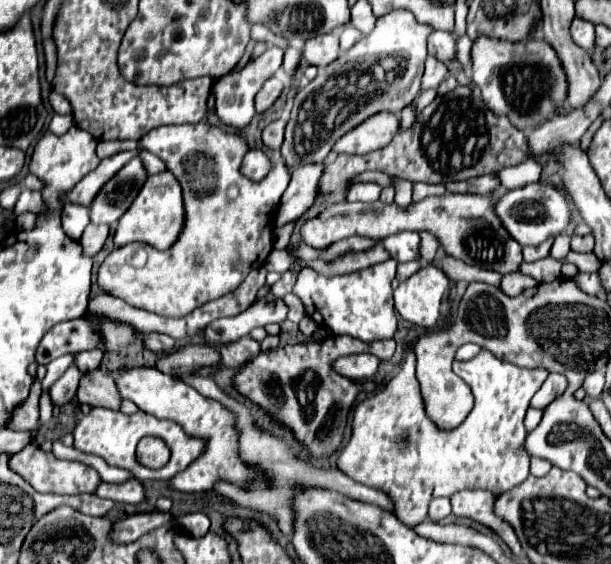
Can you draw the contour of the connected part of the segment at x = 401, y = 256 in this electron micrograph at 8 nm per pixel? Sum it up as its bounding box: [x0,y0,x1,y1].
[382,231,420,263]

